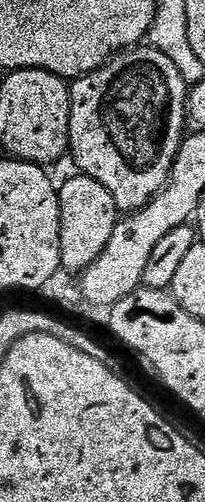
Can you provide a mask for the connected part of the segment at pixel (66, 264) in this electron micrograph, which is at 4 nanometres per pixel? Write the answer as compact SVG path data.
M83 174L75 175L70 177L64 185L61 183L58 188L60 193L60 262L65 273L68 271L82 274L99 258L102 250L106 250L118 223L118 209L110 190L106 190L102 182Z

